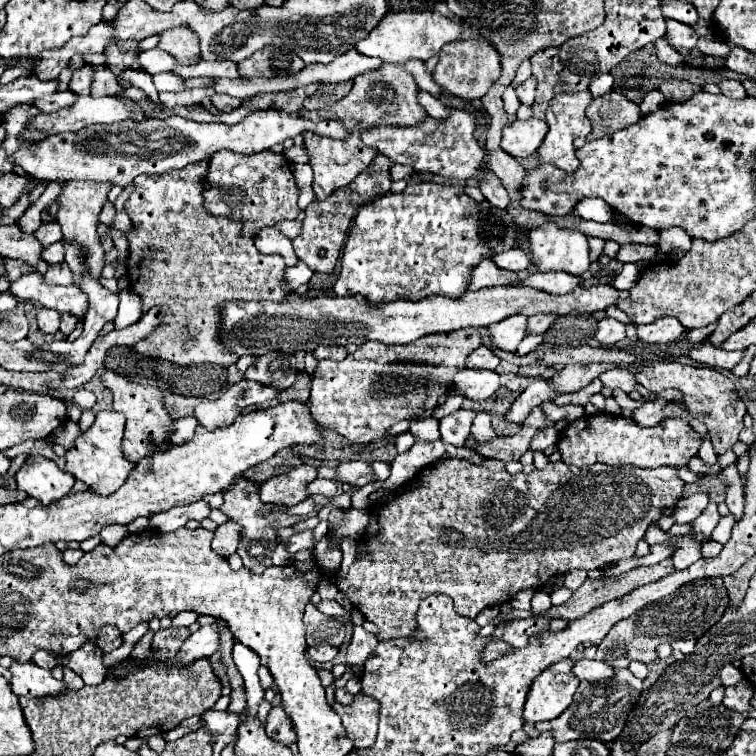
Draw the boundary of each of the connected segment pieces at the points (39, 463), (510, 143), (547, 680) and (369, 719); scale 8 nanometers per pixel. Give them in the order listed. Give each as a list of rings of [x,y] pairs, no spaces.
[[[30,456],[28,462],[16,472],[18,490],[40,500],[42,504],[52,504],[54,500],[66,496],[74,486],[74,476],[58,468],[56,462],[42,456]]]
[[[514,120],[502,130],[502,148],[514,158],[526,158],[538,150],[546,132],[546,120]]]
[[[572,658],[552,664],[534,678],[534,684],[530,684],[530,692],[524,704],[526,722],[558,718],[572,704],[572,696],[580,680],[570,670]]]
[[[354,696],[354,702],[350,706],[334,704],[334,712],[342,718],[342,724],[346,728],[346,736],[354,742],[356,748],[368,748],[376,740],[378,730],[378,710],[380,704],[368,696]]]

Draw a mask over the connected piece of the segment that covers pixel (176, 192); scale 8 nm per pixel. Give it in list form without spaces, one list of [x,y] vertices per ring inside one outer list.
[[[202,160],[168,174],[142,174],[134,180],[134,192],[124,204],[134,224],[134,232],[126,234],[130,242],[130,288],[140,294],[144,312],[152,306],[168,306],[164,322],[134,350],[180,366],[188,366],[188,354],[196,354],[196,364],[230,366],[238,360],[238,356],[218,346],[216,306],[226,300],[280,302],[288,294],[282,284],[286,268],[282,256],[258,252],[254,240],[240,238],[240,222],[214,218],[204,210],[202,180],[206,168],[208,160]]]

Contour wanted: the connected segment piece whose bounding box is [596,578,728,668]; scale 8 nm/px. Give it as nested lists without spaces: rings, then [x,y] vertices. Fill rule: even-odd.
[[[702,578],[684,584],[668,598],[640,608],[630,618],[620,620],[598,644],[596,658],[604,660],[612,668],[626,668],[628,662],[652,662],[656,660],[656,646],[662,642],[672,642],[678,638],[698,640],[708,628],[712,628],[728,608],[728,594],[722,578]]]

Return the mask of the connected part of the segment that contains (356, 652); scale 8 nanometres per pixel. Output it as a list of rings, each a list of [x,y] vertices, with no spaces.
[[[354,624],[352,630],[352,642],[348,646],[346,652],[346,664],[350,666],[362,666],[366,662],[366,658],[376,650],[378,640],[374,634],[366,632],[362,626]]]

